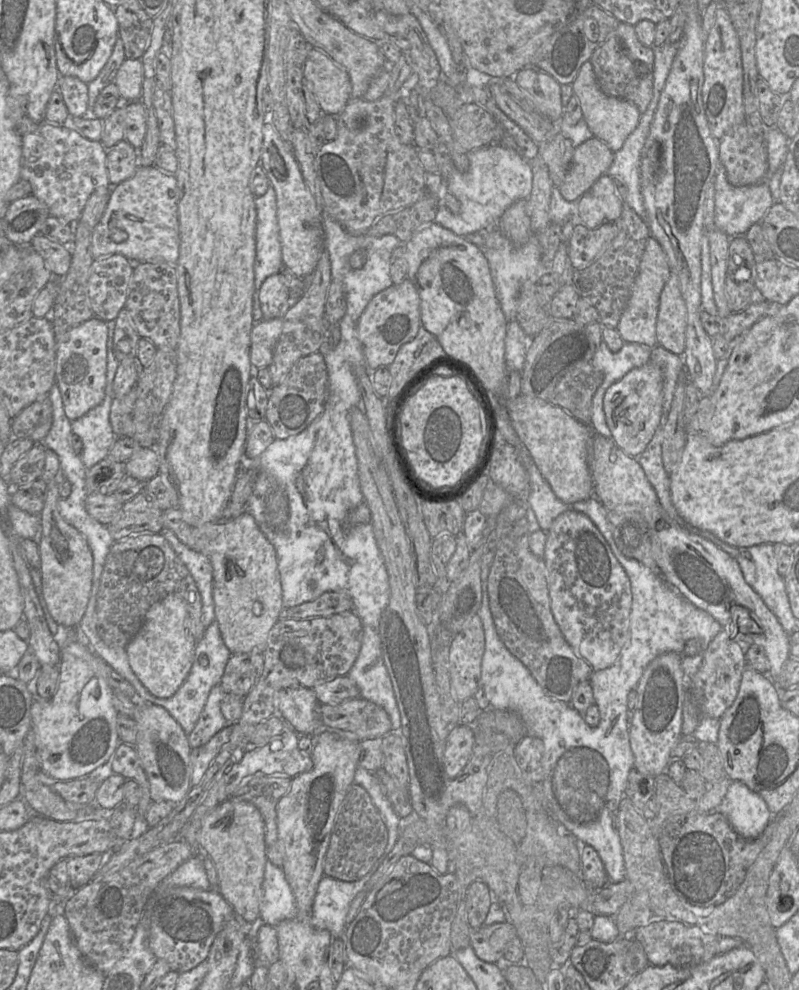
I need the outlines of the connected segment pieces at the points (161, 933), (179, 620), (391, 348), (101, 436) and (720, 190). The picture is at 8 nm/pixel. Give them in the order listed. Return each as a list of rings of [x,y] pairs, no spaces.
[[[157,887],[148,898],[145,911],[149,920],[149,948],[157,959],[165,960],[177,973],[189,971],[207,959],[216,935],[234,915],[231,905],[218,890],[201,890],[193,887]]]
[[[169,595],[153,604],[125,650],[132,671],[153,696],[169,698],[174,695],[191,670],[195,651],[191,622],[182,600]]]
[[[409,279],[377,293],[366,306],[357,324],[358,338],[368,369],[374,371],[379,367],[388,367],[399,348],[414,339],[421,326],[420,297]]]
[[[111,349],[111,353],[107,353],[107,381],[103,401],[82,417],[71,421],[72,433],[79,436],[83,443],[80,458],[87,469],[106,458],[118,438],[112,429],[109,415],[116,397],[112,386],[119,363]]]
[[[720,162],[714,184],[714,227],[734,237],[745,235],[752,225],[760,223],[773,204],[779,201],[781,173],[782,167],[770,173],[762,182],[736,187],[727,180],[725,169]]]

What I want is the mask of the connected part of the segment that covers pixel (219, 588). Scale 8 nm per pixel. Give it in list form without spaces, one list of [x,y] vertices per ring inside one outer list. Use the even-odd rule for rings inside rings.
[[[177,507],[163,510],[162,523],[184,545],[210,560],[215,621],[229,651],[232,654],[263,652],[268,634],[284,607],[275,549],[253,516],[244,512],[234,519],[205,522]]]

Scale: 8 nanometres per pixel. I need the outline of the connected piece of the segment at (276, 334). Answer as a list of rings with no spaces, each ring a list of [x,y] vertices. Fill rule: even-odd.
[[[262,319],[251,331],[250,362],[254,368],[268,367],[283,328],[283,319]]]

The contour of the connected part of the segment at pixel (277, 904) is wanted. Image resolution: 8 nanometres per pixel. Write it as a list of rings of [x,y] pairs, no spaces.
[[[266,861],[263,893],[260,901],[260,916],[264,923],[277,926],[280,922],[293,919],[297,906],[292,889],[282,868]]]

